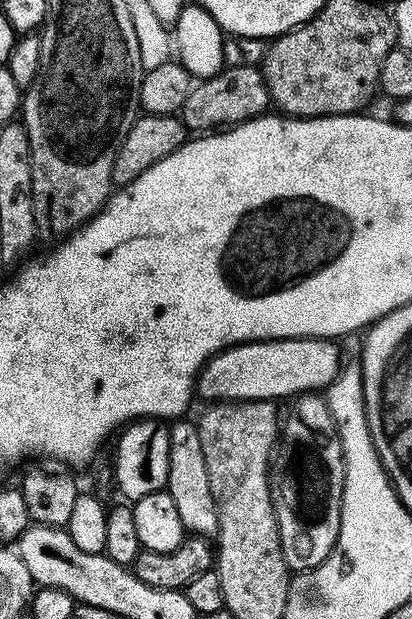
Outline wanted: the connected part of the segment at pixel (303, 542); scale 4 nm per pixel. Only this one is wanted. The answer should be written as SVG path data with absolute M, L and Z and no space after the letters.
M304 394L293 404L296 405L289 410L288 417L283 417L280 425L278 443L270 461L270 483L284 560L293 573L303 574L326 562L328 555L336 549L344 493L344 451L327 399L316 394Z

